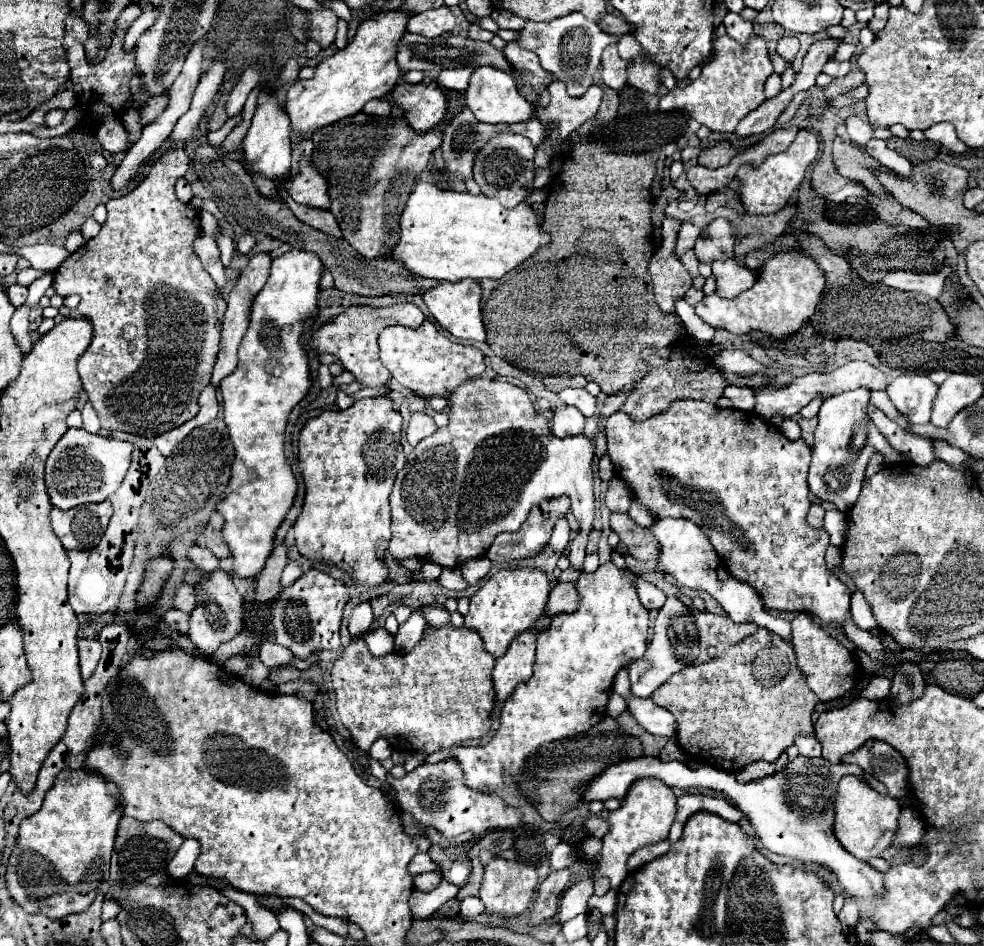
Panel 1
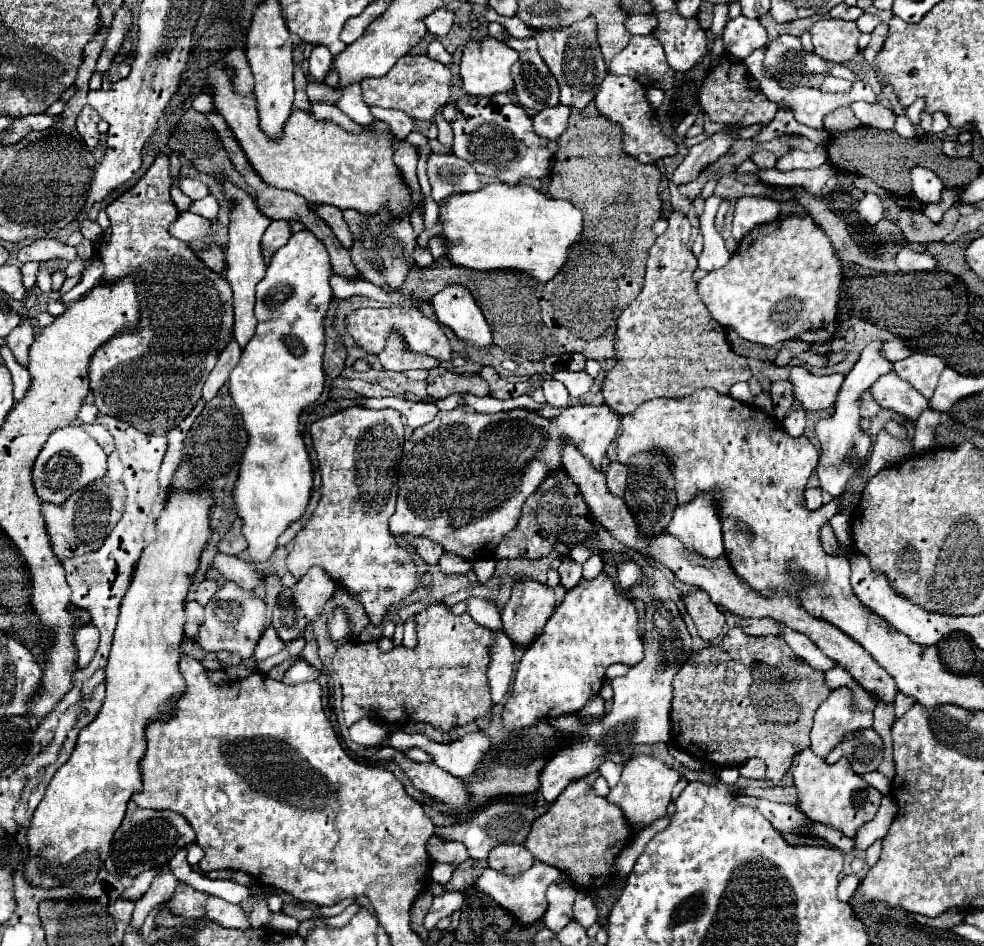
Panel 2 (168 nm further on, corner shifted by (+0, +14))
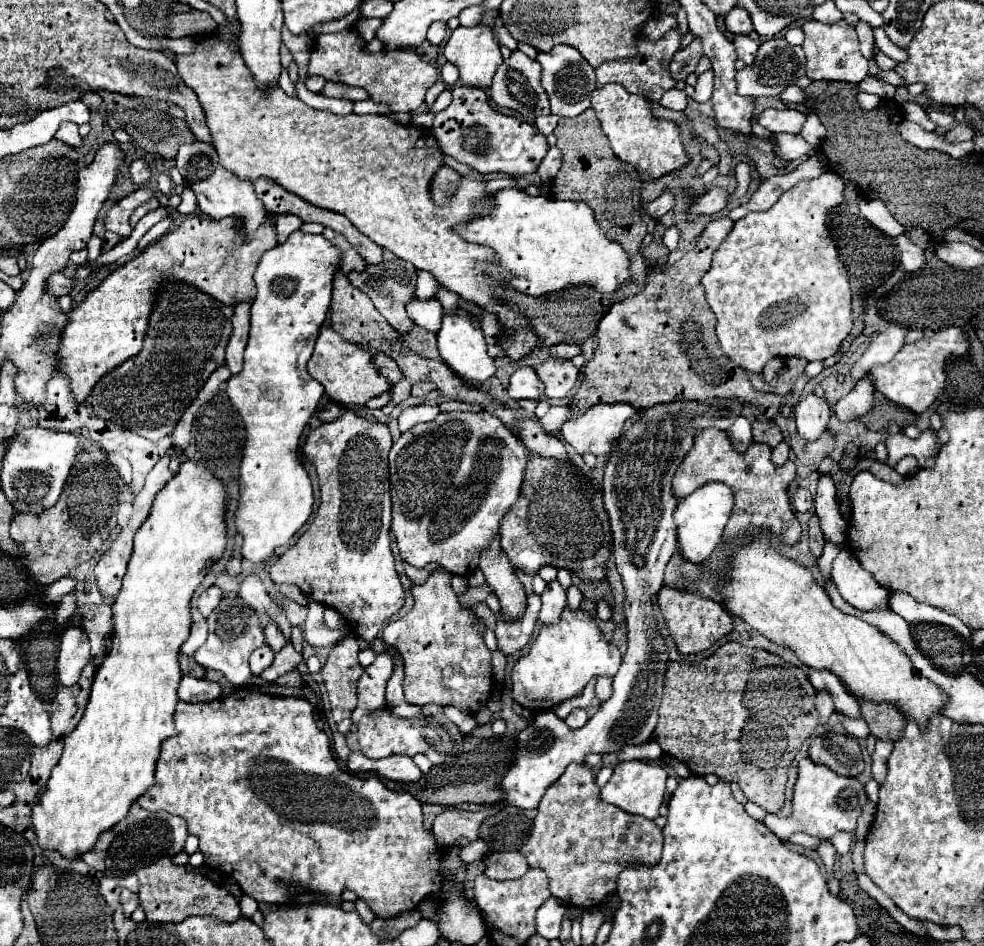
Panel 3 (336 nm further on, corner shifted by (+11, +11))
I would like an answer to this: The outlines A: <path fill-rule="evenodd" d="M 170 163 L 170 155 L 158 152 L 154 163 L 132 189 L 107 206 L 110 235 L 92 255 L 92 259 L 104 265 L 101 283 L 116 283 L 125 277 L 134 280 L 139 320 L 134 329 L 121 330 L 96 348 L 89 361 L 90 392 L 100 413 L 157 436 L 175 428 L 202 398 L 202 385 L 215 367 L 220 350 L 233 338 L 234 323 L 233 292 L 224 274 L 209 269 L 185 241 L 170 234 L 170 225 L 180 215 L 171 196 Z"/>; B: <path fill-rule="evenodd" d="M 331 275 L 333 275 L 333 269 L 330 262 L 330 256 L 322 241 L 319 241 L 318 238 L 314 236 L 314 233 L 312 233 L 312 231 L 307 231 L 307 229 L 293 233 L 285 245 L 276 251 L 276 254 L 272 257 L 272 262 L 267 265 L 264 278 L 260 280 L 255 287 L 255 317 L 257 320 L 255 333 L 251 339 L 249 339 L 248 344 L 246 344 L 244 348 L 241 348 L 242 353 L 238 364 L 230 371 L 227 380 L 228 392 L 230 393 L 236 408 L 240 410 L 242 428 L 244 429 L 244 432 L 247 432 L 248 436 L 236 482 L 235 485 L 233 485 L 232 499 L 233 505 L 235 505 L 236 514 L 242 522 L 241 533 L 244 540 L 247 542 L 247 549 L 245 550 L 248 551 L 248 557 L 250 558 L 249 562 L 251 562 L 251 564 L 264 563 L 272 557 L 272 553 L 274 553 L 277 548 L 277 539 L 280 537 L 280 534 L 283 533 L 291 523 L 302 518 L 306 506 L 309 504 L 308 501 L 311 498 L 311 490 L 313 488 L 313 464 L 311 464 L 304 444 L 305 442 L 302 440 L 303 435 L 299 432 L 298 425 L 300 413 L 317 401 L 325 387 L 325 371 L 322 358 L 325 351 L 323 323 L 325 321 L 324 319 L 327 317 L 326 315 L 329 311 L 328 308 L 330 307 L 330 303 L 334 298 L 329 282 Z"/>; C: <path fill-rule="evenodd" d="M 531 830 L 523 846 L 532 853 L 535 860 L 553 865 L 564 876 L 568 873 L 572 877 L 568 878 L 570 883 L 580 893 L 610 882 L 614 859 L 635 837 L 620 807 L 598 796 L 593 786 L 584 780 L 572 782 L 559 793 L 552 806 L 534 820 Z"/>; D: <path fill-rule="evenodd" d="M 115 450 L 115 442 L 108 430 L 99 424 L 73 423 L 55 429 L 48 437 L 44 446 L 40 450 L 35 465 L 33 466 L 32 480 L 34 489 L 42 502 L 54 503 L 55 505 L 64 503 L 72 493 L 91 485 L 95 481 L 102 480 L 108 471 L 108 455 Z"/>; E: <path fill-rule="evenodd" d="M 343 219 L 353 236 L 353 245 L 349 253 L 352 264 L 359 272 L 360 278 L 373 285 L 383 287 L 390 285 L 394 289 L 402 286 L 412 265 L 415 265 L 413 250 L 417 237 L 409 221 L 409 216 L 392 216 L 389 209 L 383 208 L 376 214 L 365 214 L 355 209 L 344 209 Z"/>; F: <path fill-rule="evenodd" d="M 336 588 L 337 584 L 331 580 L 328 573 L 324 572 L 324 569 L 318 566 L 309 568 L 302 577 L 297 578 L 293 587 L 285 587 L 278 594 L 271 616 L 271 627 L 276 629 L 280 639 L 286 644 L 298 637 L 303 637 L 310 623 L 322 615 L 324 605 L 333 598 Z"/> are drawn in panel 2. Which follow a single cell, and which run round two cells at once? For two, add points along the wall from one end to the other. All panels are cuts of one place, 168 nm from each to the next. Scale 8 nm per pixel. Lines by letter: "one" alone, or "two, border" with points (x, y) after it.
A: one
B: one
C: one
D: two, border (79, 426), (91, 436), (107, 455)
E: one
F: one

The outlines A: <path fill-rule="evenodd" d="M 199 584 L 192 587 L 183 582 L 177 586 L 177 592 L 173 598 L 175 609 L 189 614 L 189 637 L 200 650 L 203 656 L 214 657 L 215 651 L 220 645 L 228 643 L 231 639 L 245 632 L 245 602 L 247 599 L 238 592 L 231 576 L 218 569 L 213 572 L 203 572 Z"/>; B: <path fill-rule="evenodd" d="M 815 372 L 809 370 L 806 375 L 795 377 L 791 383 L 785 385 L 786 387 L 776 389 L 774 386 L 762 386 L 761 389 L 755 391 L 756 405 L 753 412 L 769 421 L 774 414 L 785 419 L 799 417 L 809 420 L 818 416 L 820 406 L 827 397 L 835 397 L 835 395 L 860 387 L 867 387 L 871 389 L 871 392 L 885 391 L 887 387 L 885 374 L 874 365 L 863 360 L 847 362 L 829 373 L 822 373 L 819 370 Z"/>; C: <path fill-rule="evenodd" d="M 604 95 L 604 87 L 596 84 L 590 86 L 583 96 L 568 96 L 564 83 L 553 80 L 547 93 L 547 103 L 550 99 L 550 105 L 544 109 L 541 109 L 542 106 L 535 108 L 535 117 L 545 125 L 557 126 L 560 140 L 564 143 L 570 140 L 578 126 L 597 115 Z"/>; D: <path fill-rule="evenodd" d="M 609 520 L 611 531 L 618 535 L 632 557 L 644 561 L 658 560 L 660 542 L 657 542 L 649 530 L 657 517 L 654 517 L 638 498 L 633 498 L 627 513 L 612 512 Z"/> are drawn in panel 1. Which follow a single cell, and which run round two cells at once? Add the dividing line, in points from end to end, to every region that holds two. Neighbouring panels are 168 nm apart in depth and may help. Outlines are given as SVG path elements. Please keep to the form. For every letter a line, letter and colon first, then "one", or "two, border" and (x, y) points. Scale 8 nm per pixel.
A: two, border (194, 587), (198, 602), (190, 614)
B: two, border (823, 399), (821, 397), (814, 398), (798, 413), (798, 416)
C: one
D: two, border (627, 511), (639, 524), (648, 528)

